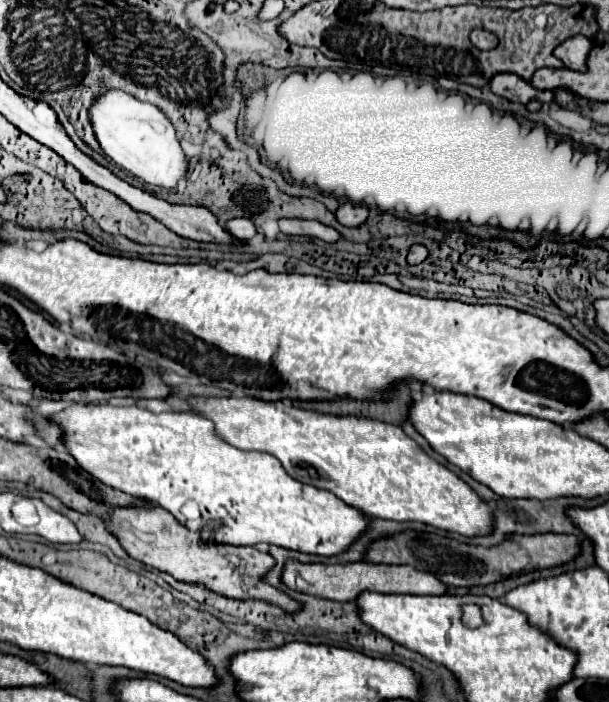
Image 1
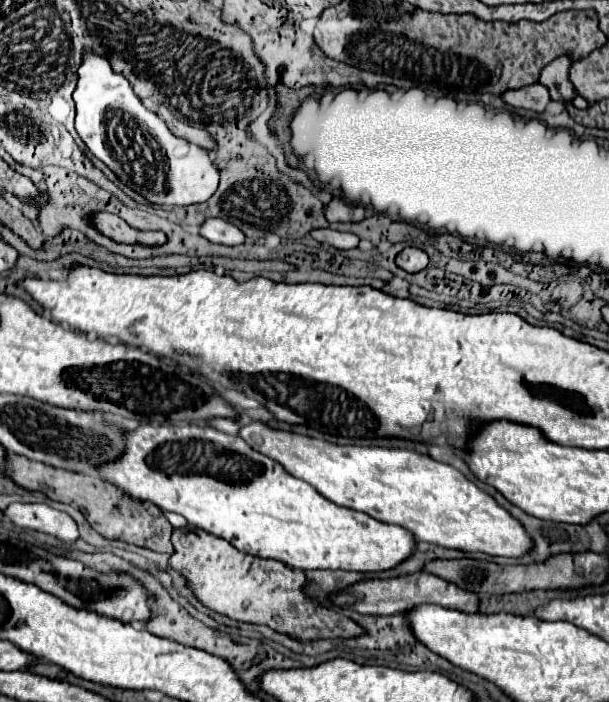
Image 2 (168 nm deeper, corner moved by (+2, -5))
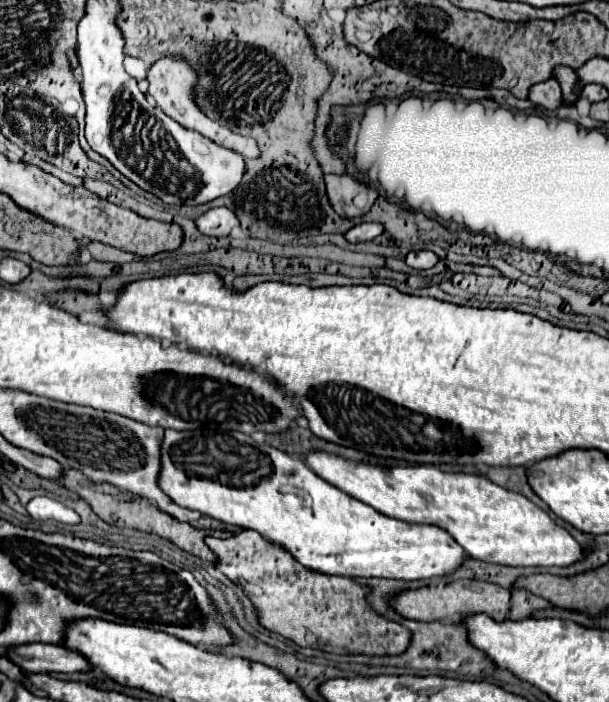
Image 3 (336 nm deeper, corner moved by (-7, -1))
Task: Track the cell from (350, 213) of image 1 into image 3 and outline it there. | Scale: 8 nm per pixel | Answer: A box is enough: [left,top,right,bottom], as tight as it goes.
[325,175,377,219]

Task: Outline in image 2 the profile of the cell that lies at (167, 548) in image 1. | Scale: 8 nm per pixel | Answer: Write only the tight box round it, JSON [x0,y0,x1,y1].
[170,529,364,643]

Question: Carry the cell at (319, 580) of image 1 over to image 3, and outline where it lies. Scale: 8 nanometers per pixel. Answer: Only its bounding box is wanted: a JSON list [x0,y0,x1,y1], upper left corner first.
[391,579,509,623]

